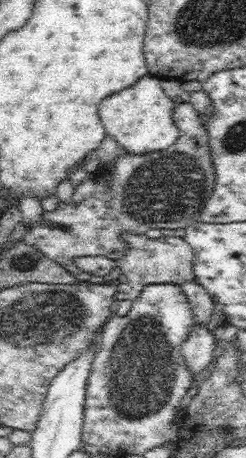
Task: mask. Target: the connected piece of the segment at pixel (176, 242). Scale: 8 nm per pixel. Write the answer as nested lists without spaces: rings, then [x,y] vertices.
[[[142,231],[140,235],[124,232],[121,233],[121,238],[126,242],[127,250],[118,259],[118,267],[122,270],[122,275],[116,281],[118,291],[114,299],[135,300],[147,285],[159,283],[180,285],[182,282],[195,279],[192,265],[194,252],[183,237],[162,235],[157,239],[150,239]]]

